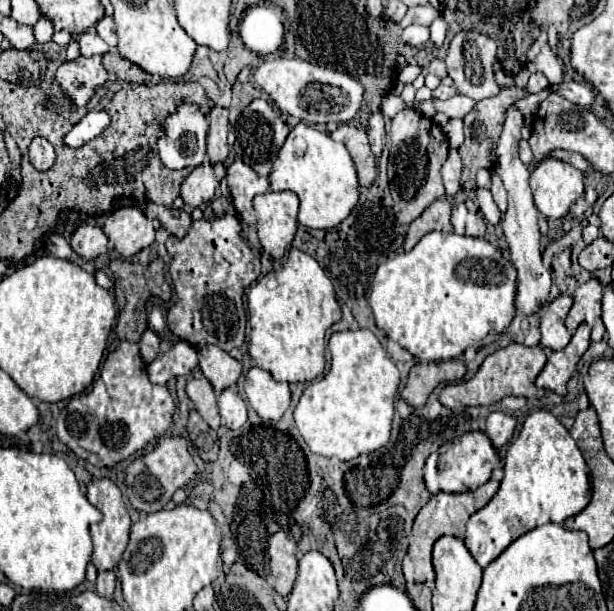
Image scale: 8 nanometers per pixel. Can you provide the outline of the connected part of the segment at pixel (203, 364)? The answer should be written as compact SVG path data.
M217 345L199 349L199 367L203 375L211 381L215 393L221 393L229 385L237 383L241 375L241 363Z

